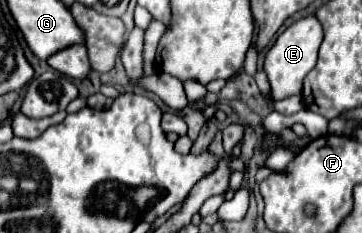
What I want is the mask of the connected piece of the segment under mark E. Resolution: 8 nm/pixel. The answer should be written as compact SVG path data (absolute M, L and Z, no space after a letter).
M303 17L303 19L295 21L289 29L285 29L277 37L277 41L273 43L273 47L267 51L265 63L263 63L263 71L269 77L269 83L271 83L271 89L273 89L273 97L275 99L285 99L285 97L291 97L291 95L299 95L301 93L305 75L317 63L317 53L319 53L321 39L323 39L321 23L315 17Z

